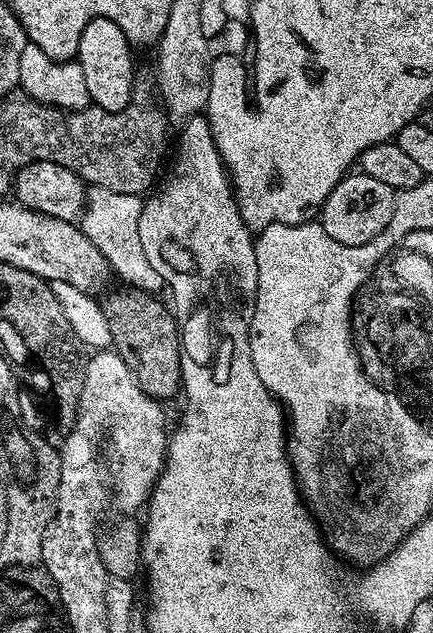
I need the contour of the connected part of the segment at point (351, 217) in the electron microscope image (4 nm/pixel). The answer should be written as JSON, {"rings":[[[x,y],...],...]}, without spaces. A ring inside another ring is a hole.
{"rings":[[[360,171],[348,172],[347,176],[342,177],[337,183],[337,187],[333,187],[327,202],[323,204],[322,227],[330,237],[337,239],[337,243],[342,245],[369,243],[369,239],[381,235],[383,228],[389,223],[395,210],[395,195],[396,190],[378,179]]]}

